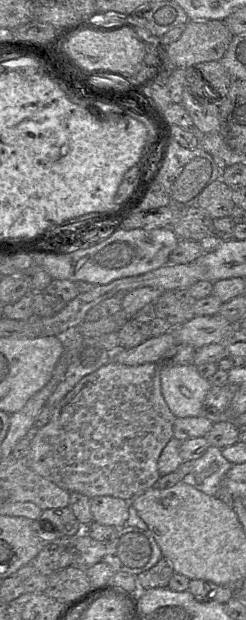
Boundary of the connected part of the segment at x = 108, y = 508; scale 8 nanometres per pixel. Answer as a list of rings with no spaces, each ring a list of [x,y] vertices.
[[[96,496],[90,498],[90,509],[95,522],[120,528],[126,525],[129,501],[112,496]]]

